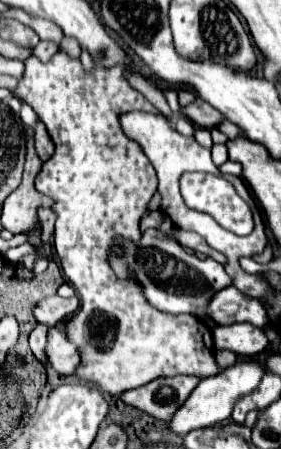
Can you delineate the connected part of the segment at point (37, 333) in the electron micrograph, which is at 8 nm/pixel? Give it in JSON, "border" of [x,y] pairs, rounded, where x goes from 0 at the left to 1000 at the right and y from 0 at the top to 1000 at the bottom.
{"border":[[[132,719],[132,724],[117,728],[110,746],[103,746],[103,773],[110,773],[110,782],[125,786],[125,795],[132,795],[139,804],[160,800],[153,773],[160,773],[160,764],[167,764],[167,737],[174,737],[174,733],[167,733],[160,724]]]}

